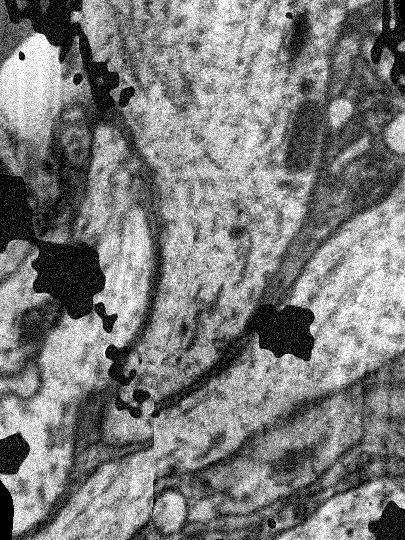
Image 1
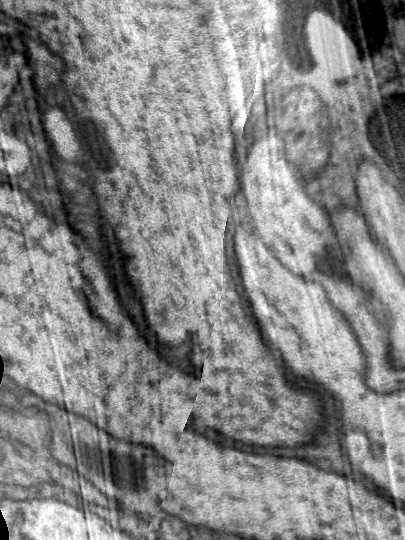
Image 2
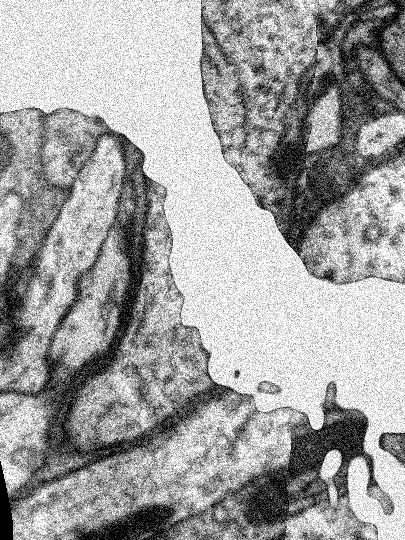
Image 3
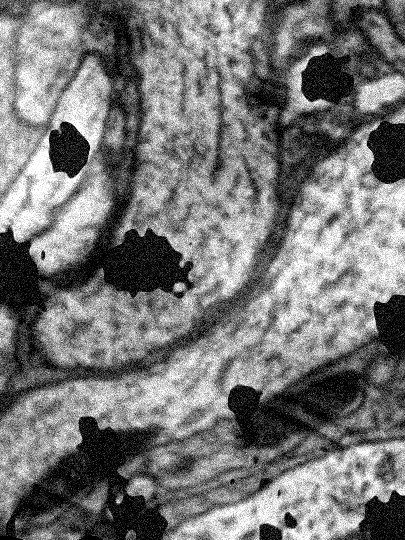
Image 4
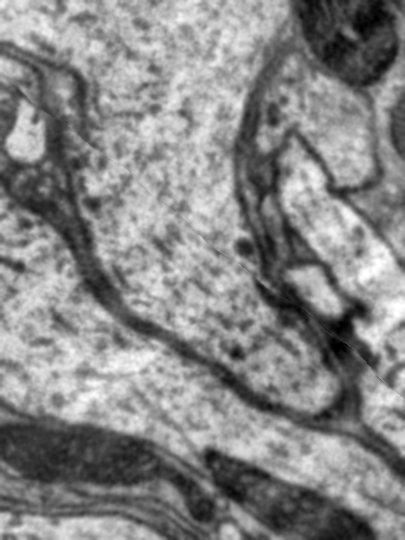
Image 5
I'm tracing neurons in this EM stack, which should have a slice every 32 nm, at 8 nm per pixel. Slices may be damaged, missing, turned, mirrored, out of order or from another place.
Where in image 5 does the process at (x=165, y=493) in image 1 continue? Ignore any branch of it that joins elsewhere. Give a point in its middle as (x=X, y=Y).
(x=229, y=535)

